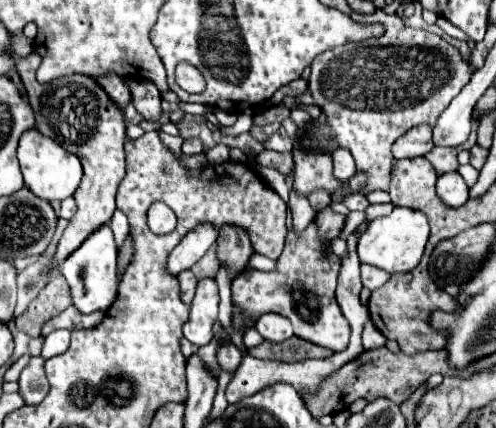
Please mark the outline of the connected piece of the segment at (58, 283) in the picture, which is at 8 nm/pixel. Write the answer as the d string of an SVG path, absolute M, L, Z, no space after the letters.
M52 272L48 284L40 290L40 294L28 304L26 312L16 318L16 328L26 332L28 336L40 336L40 328L52 316L64 312L72 304L68 284L60 272Z

